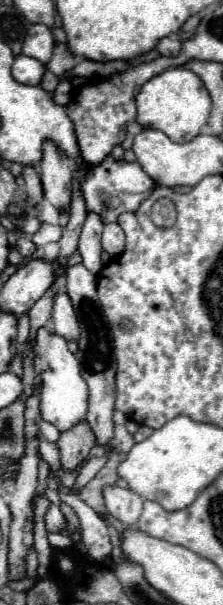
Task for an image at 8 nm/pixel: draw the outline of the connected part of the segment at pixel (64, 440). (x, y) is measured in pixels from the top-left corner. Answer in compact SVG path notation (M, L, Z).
M80 422L70 430L62 432L58 438L62 466L68 470L74 470L78 464L82 464L88 458L88 452L94 444L96 444L96 436L88 422Z

